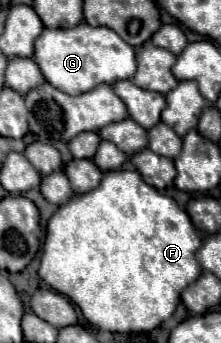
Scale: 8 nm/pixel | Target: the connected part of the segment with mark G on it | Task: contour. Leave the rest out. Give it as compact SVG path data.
M80 22L74 28L44 28L36 40L34 60L44 78L66 94L82 94L98 84L114 84L120 78L132 78L136 72L134 48L110 28L94 28Z

